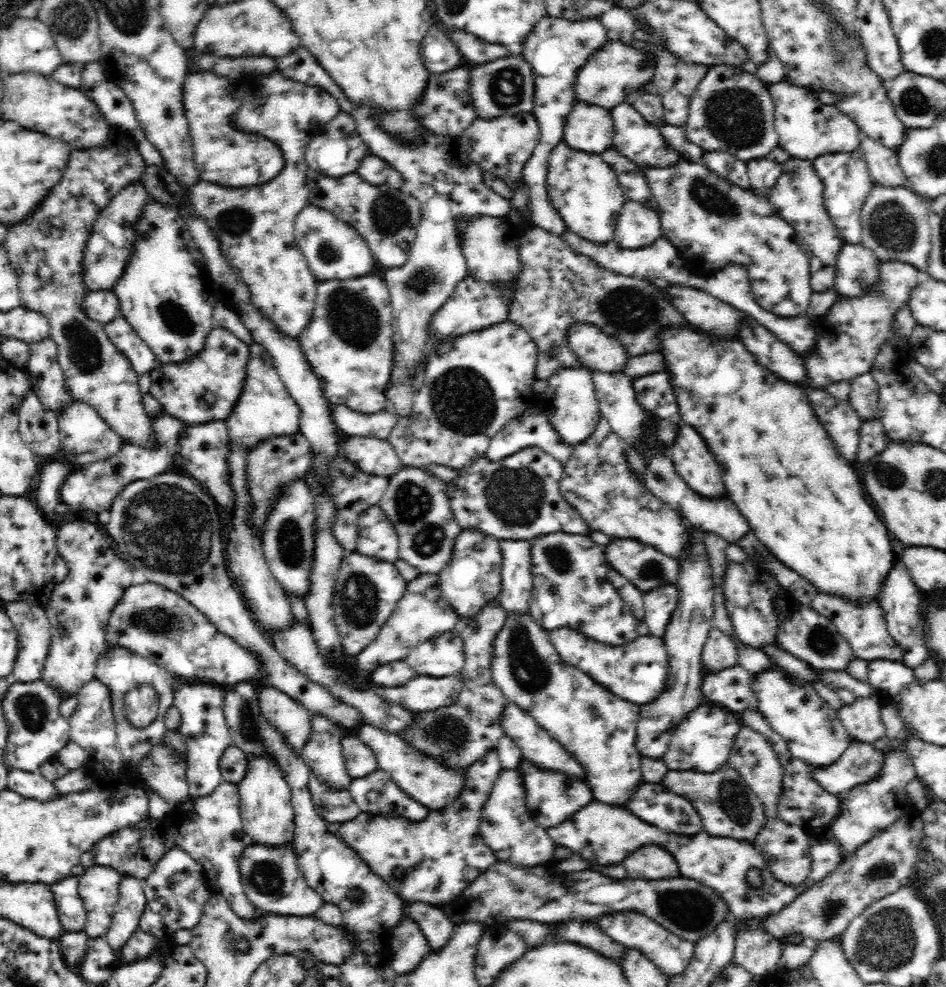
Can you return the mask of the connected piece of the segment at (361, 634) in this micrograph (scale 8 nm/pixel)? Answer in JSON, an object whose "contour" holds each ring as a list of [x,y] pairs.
{"contour":[[[356,551],[343,558],[338,569],[333,607],[344,653],[358,655],[374,641],[382,625],[397,609],[398,601],[406,592],[406,584],[407,580],[393,563],[373,559]]]}

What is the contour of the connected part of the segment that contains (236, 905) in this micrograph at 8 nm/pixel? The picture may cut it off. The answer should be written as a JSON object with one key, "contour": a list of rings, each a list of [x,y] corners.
{"contour":[[[223,782],[210,795],[190,797],[174,805],[168,813],[166,824],[177,846],[202,865],[211,891],[222,895],[238,917],[256,922],[267,914],[249,902],[242,884],[239,862],[247,846],[247,836],[242,824],[236,783]]]}

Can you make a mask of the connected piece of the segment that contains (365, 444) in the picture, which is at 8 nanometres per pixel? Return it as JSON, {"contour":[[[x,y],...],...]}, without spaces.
{"contour":[[[344,437],[344,457],[366,474],[392,476],[405,468],[394,448],[378,438]]]}

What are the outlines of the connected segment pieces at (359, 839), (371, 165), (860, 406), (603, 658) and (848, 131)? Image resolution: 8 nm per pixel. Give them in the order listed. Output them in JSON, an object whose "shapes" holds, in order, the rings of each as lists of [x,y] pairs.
{"shapes":[[[[490,748],[465,772],[465,786],[454,802],[440,810],[431,810],[426,818],[410,822],[406,818],[390,818],[382,815],[371,815],[361,811],[356,818],[343,822],[334,832],[348,847],[354,849],[374,874],[390,886],[394,894],[406,904],[417,902],[440,906],[454,900],[477,876],[488,870],[497,860],[493,850],[482,840],[479,833],[482,809],[494,788],[495,781],[503,771],[497,749]]],[[[368,153],[363,159],[357,174],[371,186],[390,186],[401,189],[404,180],[401,175],[380,157]]],[[[868,372],[849,381],[851,386],[849,403],[861,419],[878,417],[878,385]]],[[[570,628],[549,631],[549,637],[562,660],[576,666],[591,680],[622,700],[642,706],[666,692],[669,657],[661,637],[638,635],[636,640],[622,646],[602,644]]],[[[788,81],[768,86],[775,101],[775,129],[779,134],[779,146],[794,159],[810,160],[828,152],[852,152],[859,148],[863,133],[859,126],[837,106],[824,105],[807,87],[799,87]]]]}

